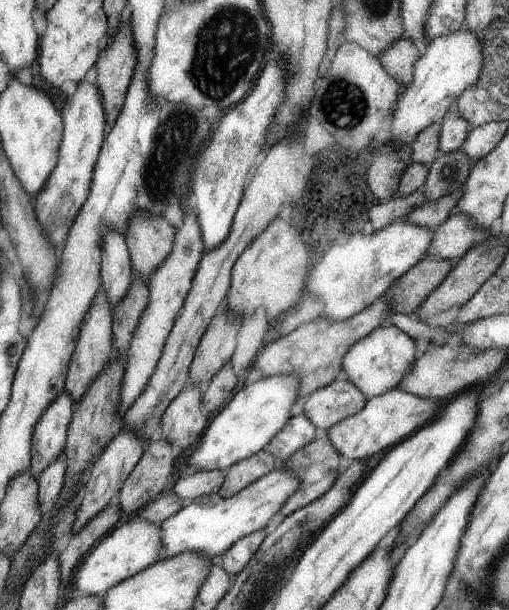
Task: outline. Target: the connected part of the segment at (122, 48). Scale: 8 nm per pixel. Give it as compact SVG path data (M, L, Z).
M131 22L122 23L120 28L111 35L108 41L105 42L98 57L97 62L97 86L103 98L103 108L107 118L107 132L118 120L119 113L124 105L126 94L130 88L130 82L133 80L134 70L138 64L137 44L134 42L133 26Z

